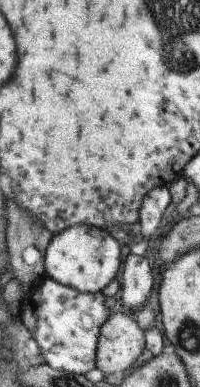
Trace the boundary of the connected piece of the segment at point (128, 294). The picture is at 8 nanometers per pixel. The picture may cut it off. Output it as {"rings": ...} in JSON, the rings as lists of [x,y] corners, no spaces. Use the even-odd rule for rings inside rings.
{"rings":[[[128,253],[122,262],[122,272],[120,272],[120,298],[123,305],[129,310],[147,308],[146,304],[152,277],[148,261],[143,255]]]}

